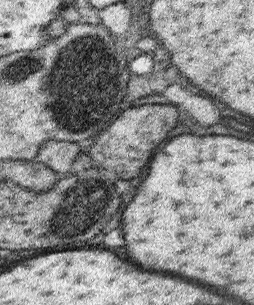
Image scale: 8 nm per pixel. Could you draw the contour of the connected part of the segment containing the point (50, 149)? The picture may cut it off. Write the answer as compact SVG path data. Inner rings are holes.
M50 140L42 146L38 158L65 178L73 174L74 162L83 156L78 142Z

